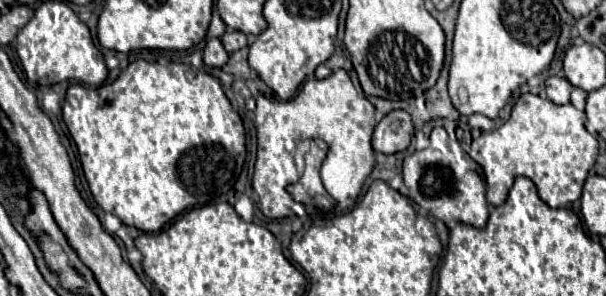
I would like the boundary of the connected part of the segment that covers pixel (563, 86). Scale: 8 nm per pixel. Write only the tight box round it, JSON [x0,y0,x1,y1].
[545,76,573,104]

